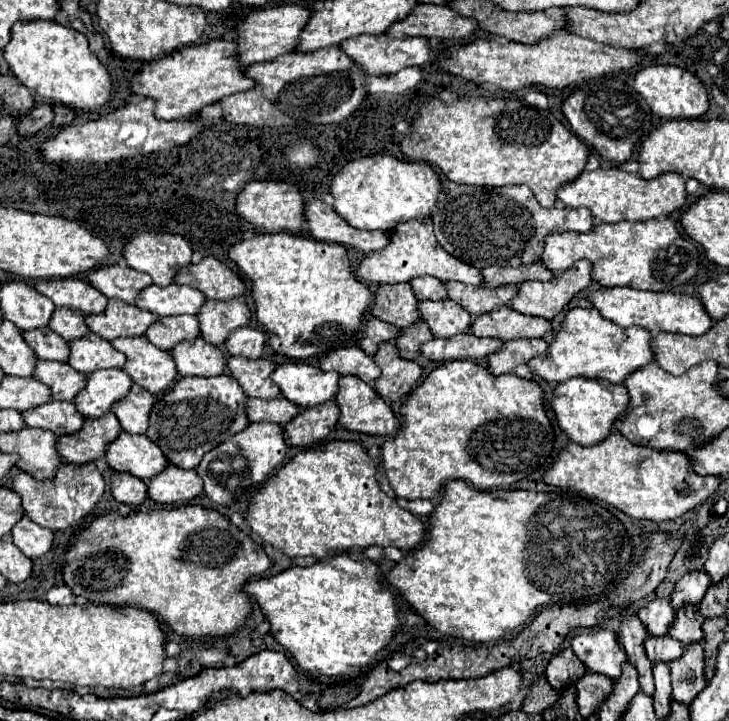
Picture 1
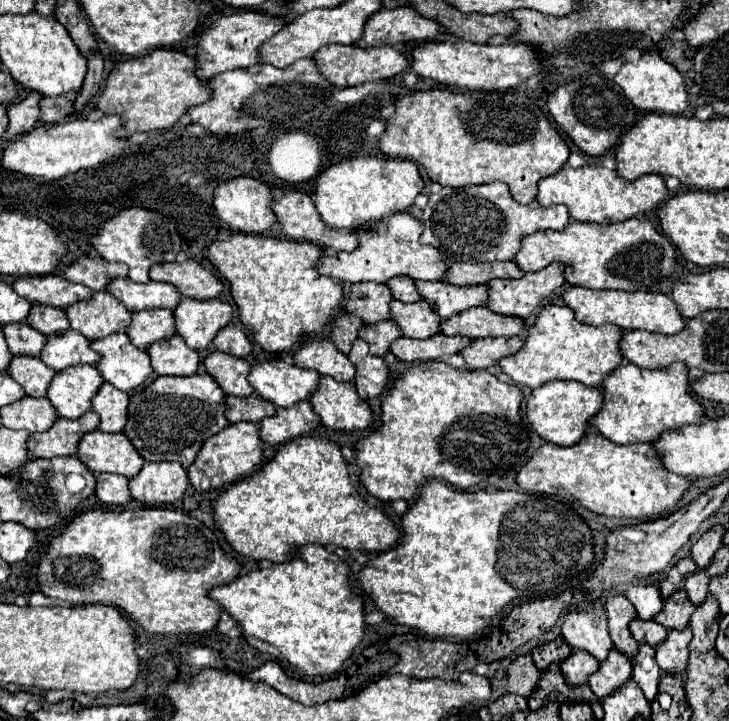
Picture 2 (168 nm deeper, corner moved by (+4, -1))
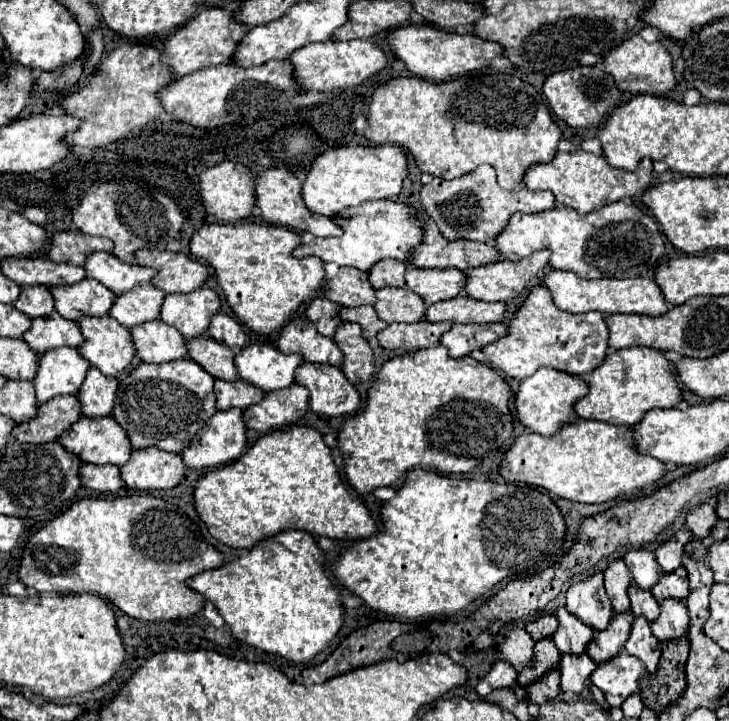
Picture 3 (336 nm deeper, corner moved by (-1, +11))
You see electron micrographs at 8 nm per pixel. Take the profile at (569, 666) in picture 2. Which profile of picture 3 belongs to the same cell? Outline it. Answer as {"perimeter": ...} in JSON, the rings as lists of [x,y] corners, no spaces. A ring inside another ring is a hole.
{"perimeter":[[[558,608],[556,610],[558,616],[558,632],[552,636],[556,648],[562,654],[572,654],[572,656],[580,656],[588,650],[588,644],[594,636],[594,630],[586,624],[582,624],[580,620],[574,620],[574,616],[570,616],[566,612],[566,608]]]}

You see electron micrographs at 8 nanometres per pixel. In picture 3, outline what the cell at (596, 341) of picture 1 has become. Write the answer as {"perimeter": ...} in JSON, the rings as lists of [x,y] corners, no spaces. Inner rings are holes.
{"perimeter":[[[536,286],[530,290],[522,308],[514,314],[508,324],[510,332],[502,340],[482,348],[486,352],[490,366],[500,368],[506,376],[522,380],[532,376],[538,368],[550,366],[568,374],[586,376],[596,370],[608,350],[608,326],[606,318],[600,312],[570,314],[560,310],[546,286]]]}

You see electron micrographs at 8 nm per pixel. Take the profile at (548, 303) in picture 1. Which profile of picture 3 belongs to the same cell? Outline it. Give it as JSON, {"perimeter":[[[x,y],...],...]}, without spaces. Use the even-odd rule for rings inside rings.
{"perimeter":[[[540,250],[530,254],[528,258],[522,258],[518,262],[496,262],[496,264],[486,264],[486,266],[478,266],[472,272],[468,270],[466,276],[466,294],[482,300],[482,302],[510,302],[514,298],[518,298],[520,294],[524,294],[524,290],[528,288],[530,280],[534,280],[538,276],[538,272],[542,272],[548,266],[550,260],[550,250]]]}

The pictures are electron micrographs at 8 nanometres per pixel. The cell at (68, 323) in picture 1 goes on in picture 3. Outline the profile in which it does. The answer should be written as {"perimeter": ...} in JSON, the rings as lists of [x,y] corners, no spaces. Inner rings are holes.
{"perimeter":[[[22,286],[22,296],[14,302],[14,306],[30,318],[46,318],[54,312],[54,296],[46,286]]]}

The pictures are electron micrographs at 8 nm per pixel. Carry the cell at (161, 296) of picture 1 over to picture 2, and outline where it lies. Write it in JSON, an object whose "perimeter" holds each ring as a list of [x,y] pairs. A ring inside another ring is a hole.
{"perimeter":[[[117,278],[109,282],[109,294],[119,298],[129,312],[151,310],[151,308],[169,308],[173,310],[181,298],[177,288],[165,282],[147,282],[137,284],[129,278]]]}

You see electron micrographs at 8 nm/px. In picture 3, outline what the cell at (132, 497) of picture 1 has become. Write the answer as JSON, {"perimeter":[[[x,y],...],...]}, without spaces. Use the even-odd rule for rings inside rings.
{"perimeter":[[[82,464],[80,476],[82,476],[82,484],[86,488],[92,488],[92,490],[120,492],[124,488],[124,482],[122,482],[122,476],[120,476],[120,468],[114,466],[114,464],[104,464],[104,466]]]}

